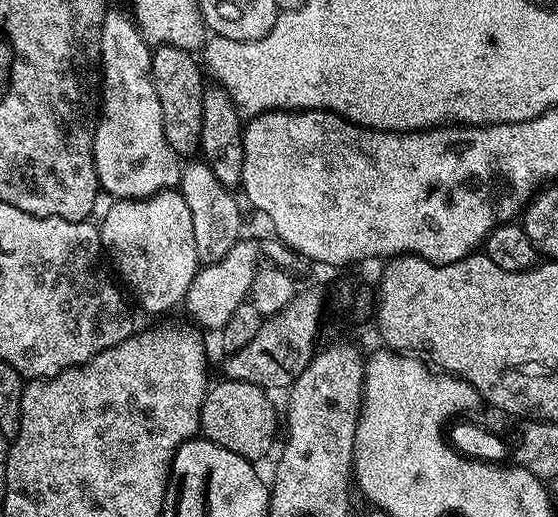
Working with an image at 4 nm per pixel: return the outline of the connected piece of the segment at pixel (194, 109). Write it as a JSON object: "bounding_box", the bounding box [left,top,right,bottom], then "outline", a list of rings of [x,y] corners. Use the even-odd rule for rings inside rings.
{"bounding_box":[150,46,204,156],"outline":[[[176,46],[157,47],[150,56],[150,78],[154,81],[156,96],[160,100],[164,136],[168,140],[168,144],[172,144],[172,148],[179,156],[197,155],[200,150],[204,91],[204,83],[202,84],[204,70],[199,59],[191,51],[181,50]]]}

